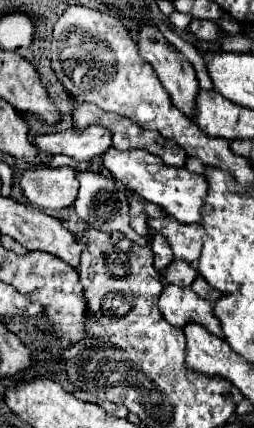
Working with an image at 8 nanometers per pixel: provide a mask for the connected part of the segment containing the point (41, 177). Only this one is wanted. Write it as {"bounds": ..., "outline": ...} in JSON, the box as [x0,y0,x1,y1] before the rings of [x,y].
{"bounds":[22,168,78,210],"outline":[[[32,168],[22,172],[24,196],[40,210],[62,210],[74,204],[78,194],[78,170],[74,168]]]}

